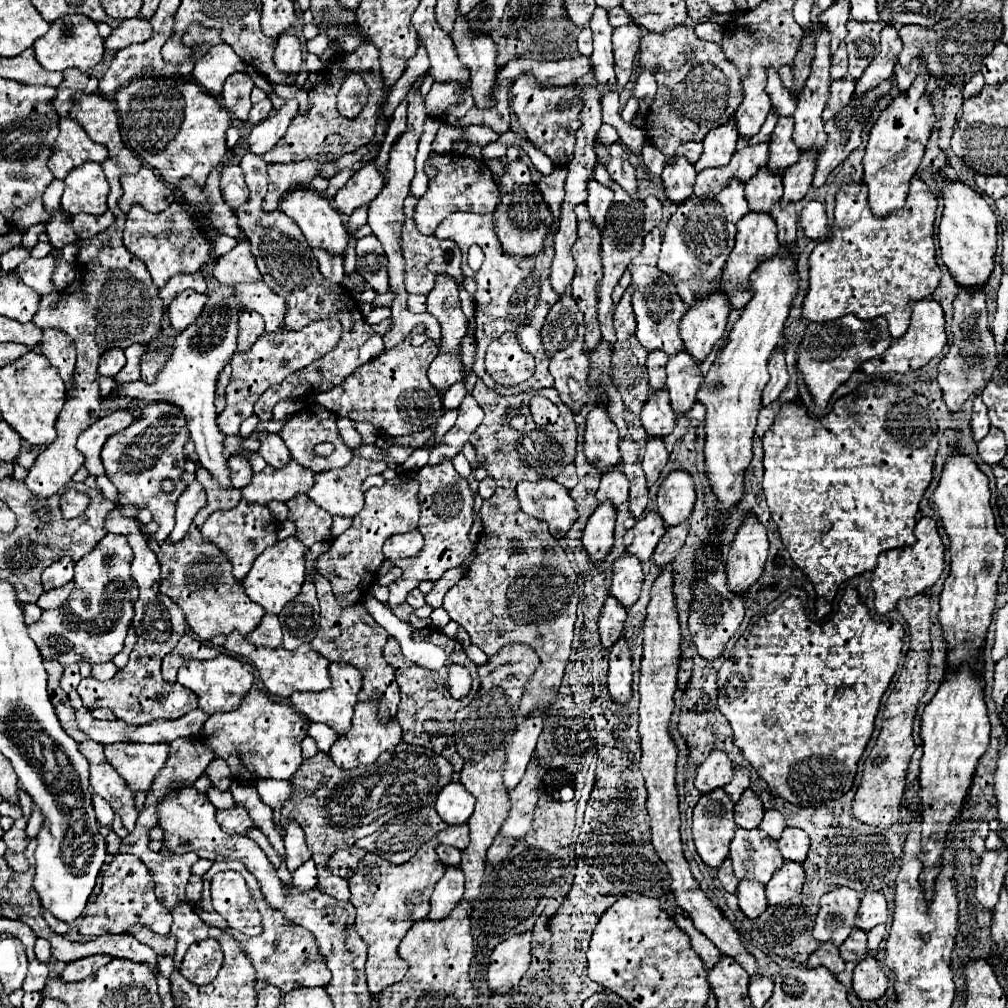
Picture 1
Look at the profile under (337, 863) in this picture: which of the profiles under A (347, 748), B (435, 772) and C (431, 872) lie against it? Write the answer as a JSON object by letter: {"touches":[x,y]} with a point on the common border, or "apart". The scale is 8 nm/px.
{"A":"apart","B":{"touches":[328,859]},"C":{"touches":[358,866]}}

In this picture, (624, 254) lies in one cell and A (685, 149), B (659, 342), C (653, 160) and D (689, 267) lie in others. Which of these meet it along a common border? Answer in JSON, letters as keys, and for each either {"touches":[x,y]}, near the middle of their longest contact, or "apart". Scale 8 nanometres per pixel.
{"A":"apart","B":{"touches":[638,254]},"C":"apart","D":"apart"}

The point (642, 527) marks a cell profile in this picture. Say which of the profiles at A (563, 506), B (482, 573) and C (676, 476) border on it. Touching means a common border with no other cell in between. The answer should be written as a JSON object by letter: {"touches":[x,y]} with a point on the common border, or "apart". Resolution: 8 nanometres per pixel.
{"A":"apart","B":"apart","C":{"touches":[661,517]}}

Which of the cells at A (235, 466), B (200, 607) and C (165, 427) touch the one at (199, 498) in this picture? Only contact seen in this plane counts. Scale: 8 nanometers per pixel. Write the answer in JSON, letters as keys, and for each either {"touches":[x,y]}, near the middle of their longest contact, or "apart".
{"A":"apart","B":{"touches":[195,515]},"C":{"touches":[175,511]}}

